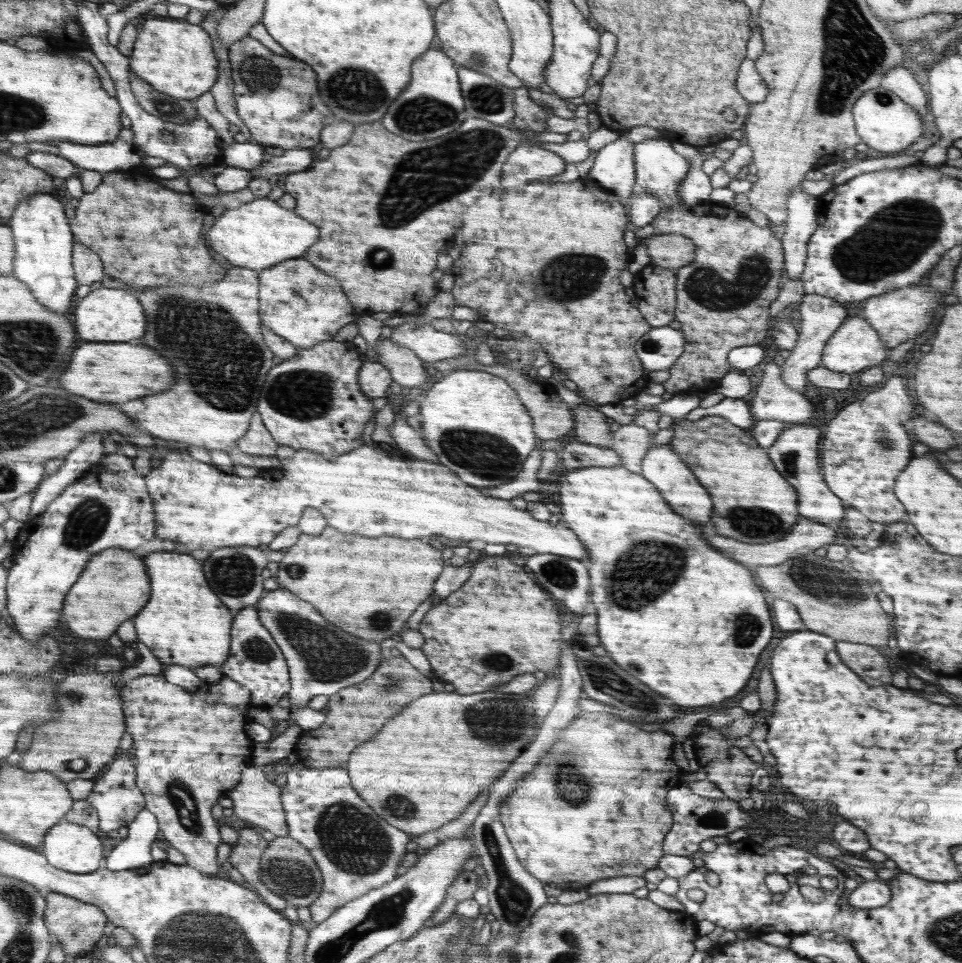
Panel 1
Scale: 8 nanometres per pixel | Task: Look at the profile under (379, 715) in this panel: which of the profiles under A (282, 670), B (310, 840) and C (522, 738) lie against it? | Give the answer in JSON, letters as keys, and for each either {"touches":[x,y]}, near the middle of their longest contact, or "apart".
{"A":"apart","B":{"touches":[325,766]},"C":{"touches":[384,724]}}

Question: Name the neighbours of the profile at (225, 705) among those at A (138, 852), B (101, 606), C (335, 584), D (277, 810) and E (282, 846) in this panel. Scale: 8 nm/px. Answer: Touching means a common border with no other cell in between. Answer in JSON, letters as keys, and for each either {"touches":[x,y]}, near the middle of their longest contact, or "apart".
{"A":{"touches":[155,816]},"B":"apart","C":"apart","D":{"touches":[239,779]},"E":"apart"}

